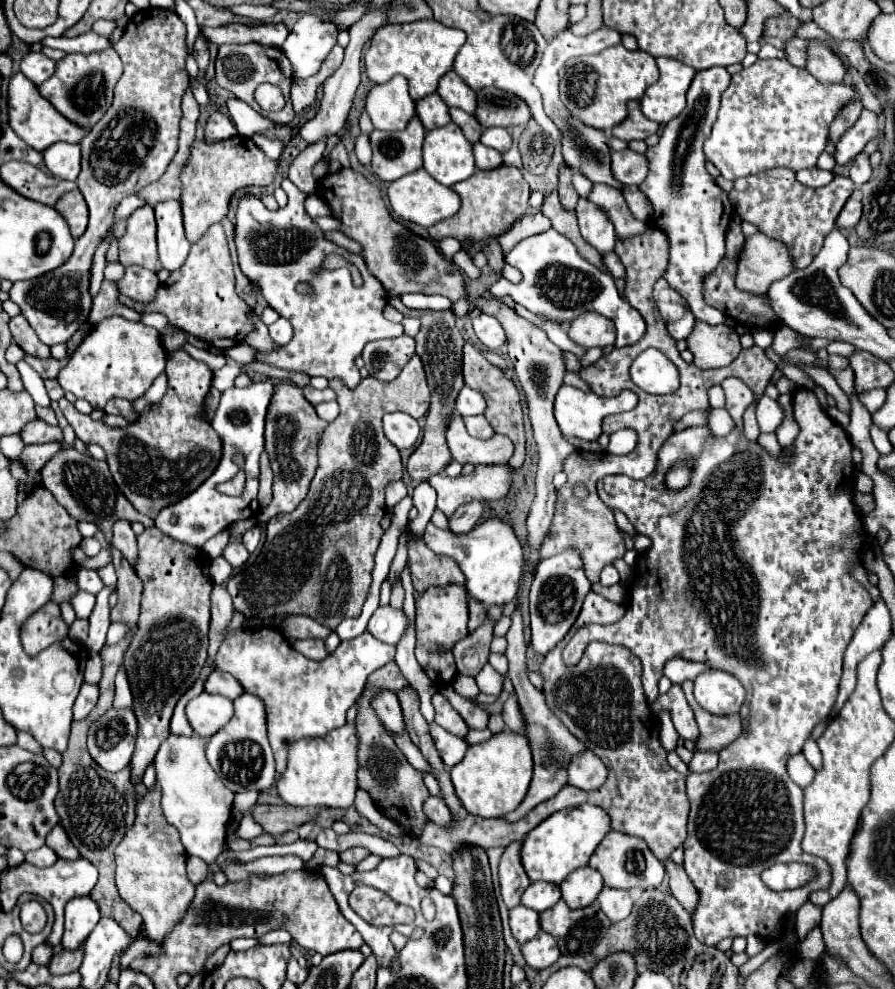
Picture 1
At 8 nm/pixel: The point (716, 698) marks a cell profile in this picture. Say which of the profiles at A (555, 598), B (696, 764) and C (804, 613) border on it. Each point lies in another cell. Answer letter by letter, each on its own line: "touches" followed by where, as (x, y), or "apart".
A: apart
B: apart
C: touches (736, 678)

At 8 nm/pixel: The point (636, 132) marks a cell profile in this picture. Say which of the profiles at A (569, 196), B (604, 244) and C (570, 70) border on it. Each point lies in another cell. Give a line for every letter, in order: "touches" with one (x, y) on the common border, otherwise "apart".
A: apart
B: apart
C: touches (627, 114)

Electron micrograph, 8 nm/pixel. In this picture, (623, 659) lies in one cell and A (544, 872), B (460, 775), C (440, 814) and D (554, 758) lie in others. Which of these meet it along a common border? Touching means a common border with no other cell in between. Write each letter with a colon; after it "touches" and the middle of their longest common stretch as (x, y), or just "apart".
A: touches (573, 807)
B: touches (485, 817)
C: touches (442, 827)
D: touches (561, 722)

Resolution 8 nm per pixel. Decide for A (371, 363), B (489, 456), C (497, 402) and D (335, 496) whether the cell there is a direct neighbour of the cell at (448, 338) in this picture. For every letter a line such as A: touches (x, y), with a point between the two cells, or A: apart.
A: touches (415, 345)
B: touches (445, 438)
C: touches (462, 363)
D: touches (426, 382)

